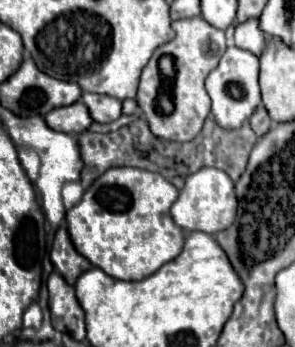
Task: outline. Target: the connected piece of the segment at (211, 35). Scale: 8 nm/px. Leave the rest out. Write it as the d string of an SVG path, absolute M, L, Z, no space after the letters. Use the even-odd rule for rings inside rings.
M202 16L172 22L176 36L164 46L156 48L150 62L142 70L138 88L138 106L142 108L154 136L174 142L188 142L196 138L210 114L210 96L206 94L204 80L218 66L224 50L226 36L222 30L210 26ZM164 58L172 58L168 66Z

